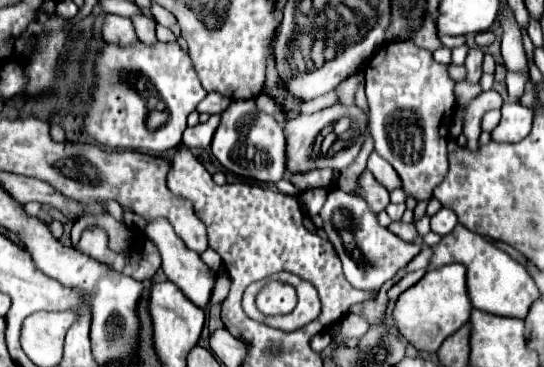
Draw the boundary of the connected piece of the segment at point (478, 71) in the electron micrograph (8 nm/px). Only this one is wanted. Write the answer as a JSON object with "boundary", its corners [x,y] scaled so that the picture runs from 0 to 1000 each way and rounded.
{"boundary":[[[875,125],[875,131],[864,131],[860,136],[860,153],[857,153],[857,191],[860,191],[860,218],[864,223],[879,223],[882,207],[886,207],[886,158],[890,158],[890,142]]]}

